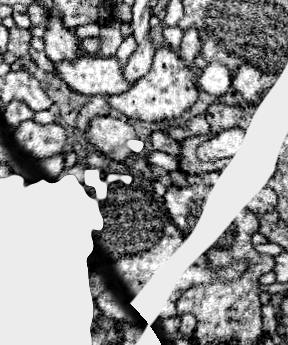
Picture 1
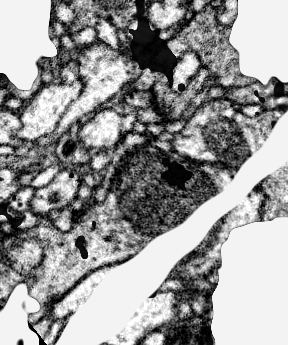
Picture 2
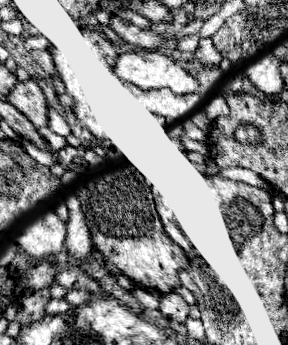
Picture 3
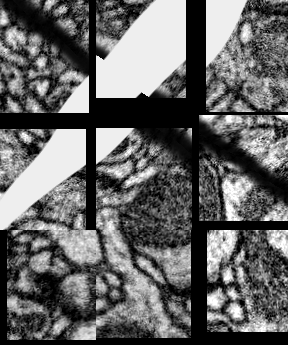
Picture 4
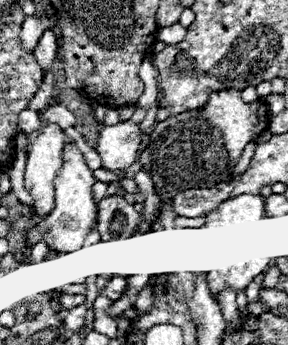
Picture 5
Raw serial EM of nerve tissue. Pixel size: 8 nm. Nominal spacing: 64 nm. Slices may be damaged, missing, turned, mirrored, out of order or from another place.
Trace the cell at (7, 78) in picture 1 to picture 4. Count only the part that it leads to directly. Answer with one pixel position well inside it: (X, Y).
(34, 48)

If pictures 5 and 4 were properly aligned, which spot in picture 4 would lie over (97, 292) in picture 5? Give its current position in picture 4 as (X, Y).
(37, 71)

